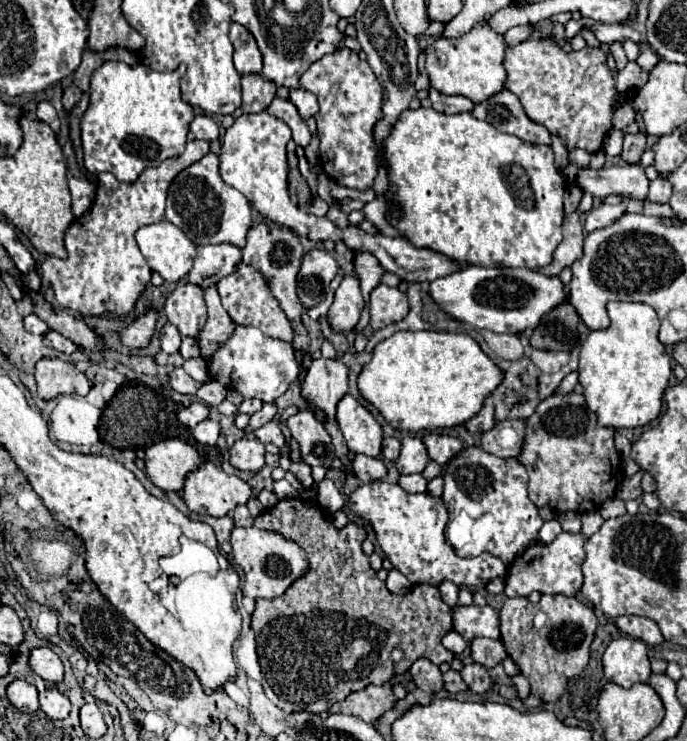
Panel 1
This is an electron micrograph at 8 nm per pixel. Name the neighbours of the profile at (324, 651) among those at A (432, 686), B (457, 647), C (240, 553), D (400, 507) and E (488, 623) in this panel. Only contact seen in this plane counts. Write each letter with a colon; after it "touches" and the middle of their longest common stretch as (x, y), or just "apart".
A: touches (421, 658)
B: touches (444, 646)
C: touches (298, 546)
D: touches (426, 584)
E: touches (452, 618)

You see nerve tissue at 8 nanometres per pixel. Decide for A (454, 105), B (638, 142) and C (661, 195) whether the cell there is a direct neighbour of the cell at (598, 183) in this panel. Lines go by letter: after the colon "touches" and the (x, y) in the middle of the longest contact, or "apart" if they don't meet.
A: apart
B: touches (631, 163)
C: touches (647, 190)

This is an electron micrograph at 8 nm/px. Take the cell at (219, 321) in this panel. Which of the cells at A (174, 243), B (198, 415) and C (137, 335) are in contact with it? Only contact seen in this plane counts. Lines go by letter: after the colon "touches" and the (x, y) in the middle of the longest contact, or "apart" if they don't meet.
A: apart
B: apart
C: apart

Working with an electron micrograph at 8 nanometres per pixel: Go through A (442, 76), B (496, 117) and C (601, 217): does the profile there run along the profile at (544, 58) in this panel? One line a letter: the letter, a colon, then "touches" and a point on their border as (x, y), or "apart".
A: touches (504, 67)
B: touches (525, 112)
C: apart

